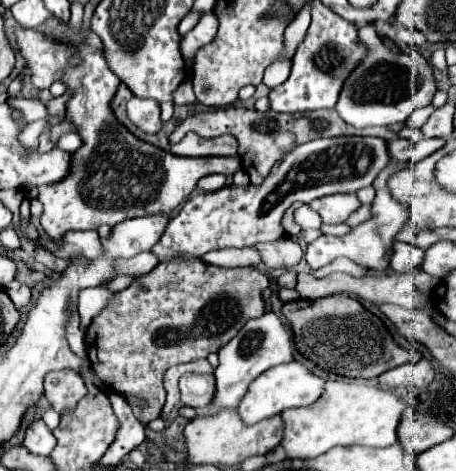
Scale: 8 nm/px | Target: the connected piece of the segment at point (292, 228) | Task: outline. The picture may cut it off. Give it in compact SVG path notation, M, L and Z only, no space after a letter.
M296 203L292 209L288 209L286 213L284 213L284 219L282 219L282 225L284 225L284 229L286 229L286 234L290 237L294 237L301 232L301 227L294 221L294 211L298 209L298 205L300 203Z

